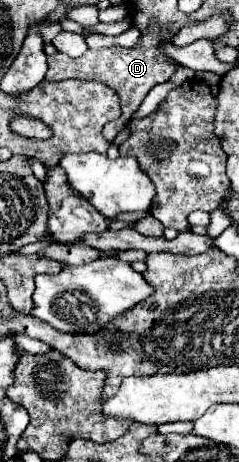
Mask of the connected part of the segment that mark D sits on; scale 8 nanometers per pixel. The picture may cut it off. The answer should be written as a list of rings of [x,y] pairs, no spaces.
[[[152,22],[142,33],[140,44],[134,48],[120,48],[120,46],[110,46],[110,48],[100,48],[100,50],[86,50],[86,54],[78,56],[78,58],[70,58],[62,52],[48,56],[48,72],[46,72],[46,80],[64,80],[64,78],[82,78],[82,80],[102,80],[106,82],[110,88],[116,90],[116,94],[120,96],[120,106],[122,106],[122,116],[110,124],[104,126],[104,138],[108,142],[114,142],[116,134],[128,124],[130,116],[138,110],[140,102],[144,100],[144,96],[160,82],[166,82],[178,68],[178,62],[160,54],[158,52],[158,44],[161,44],[160,28],[156,26],[156,22]]]

